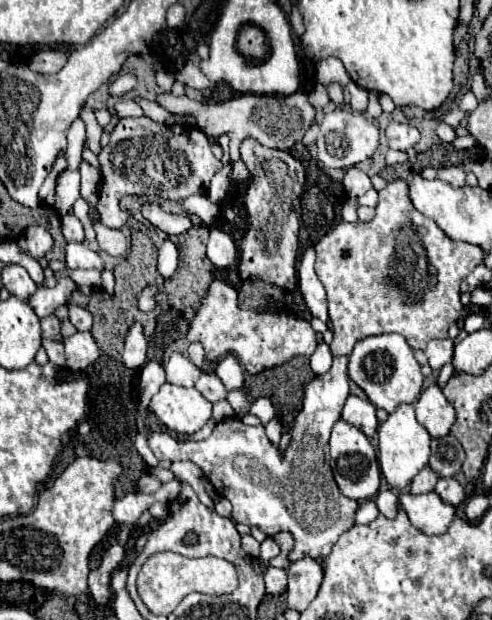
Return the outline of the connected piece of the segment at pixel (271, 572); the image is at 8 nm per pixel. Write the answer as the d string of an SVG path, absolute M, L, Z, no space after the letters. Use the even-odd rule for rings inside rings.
M268 566L266 574L264 574L264 580L266 580L266 592L268 594L282 594L282 592L286 592L286 572L284 570Z

